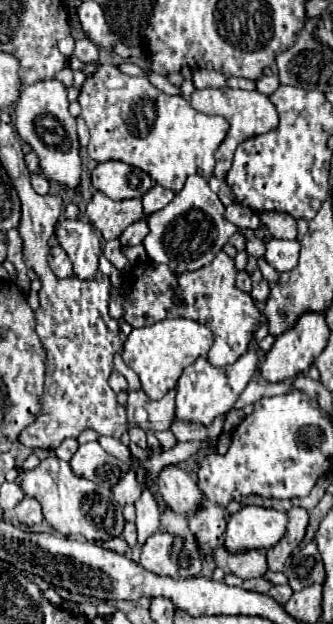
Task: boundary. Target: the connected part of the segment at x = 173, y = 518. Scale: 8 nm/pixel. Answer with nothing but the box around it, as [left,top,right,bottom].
[161,507,193,541]

